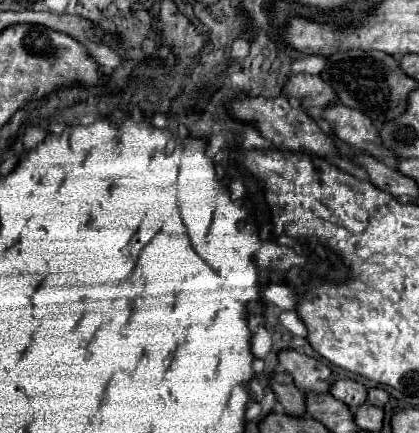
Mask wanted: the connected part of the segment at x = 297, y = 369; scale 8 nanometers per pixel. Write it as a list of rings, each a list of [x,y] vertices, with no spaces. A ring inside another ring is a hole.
[[[281,350],[277,360],[293,376],[301,392],[329,392],[329,384],[333,382],[331,370],[323,362],[295,350]]]

